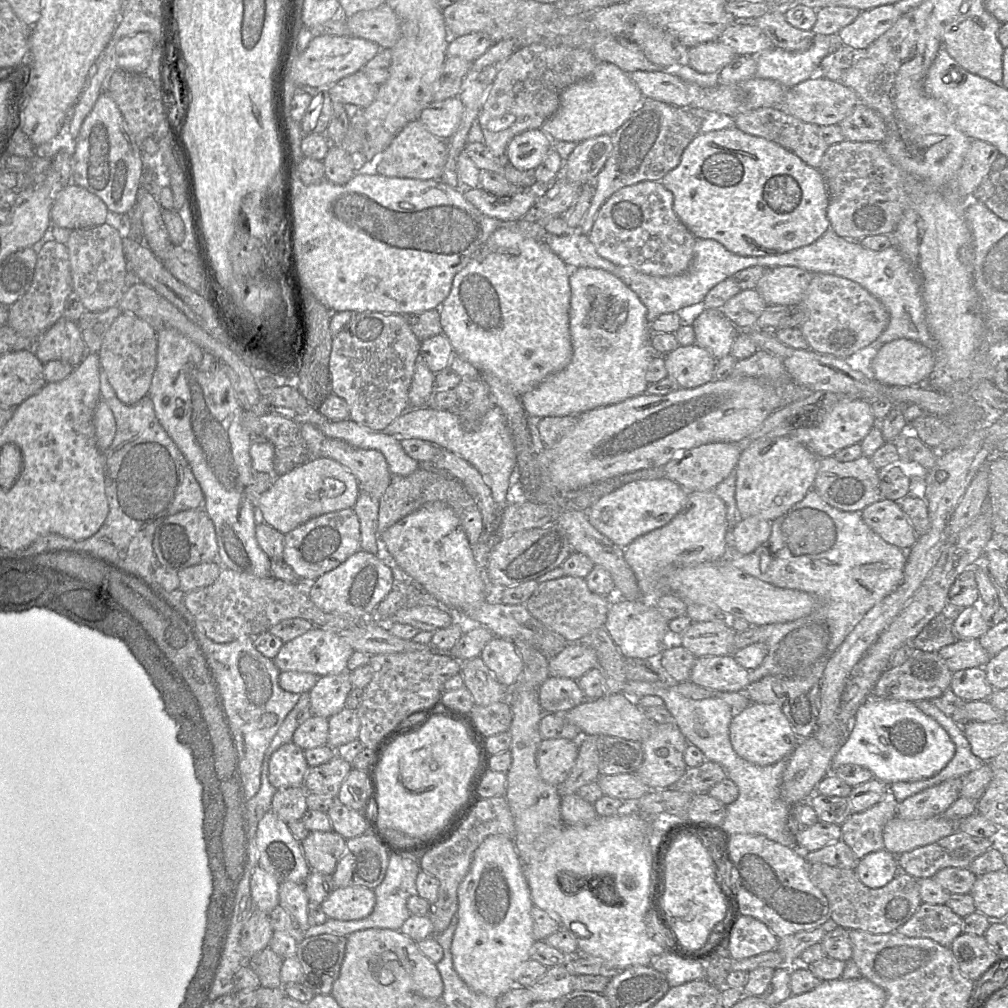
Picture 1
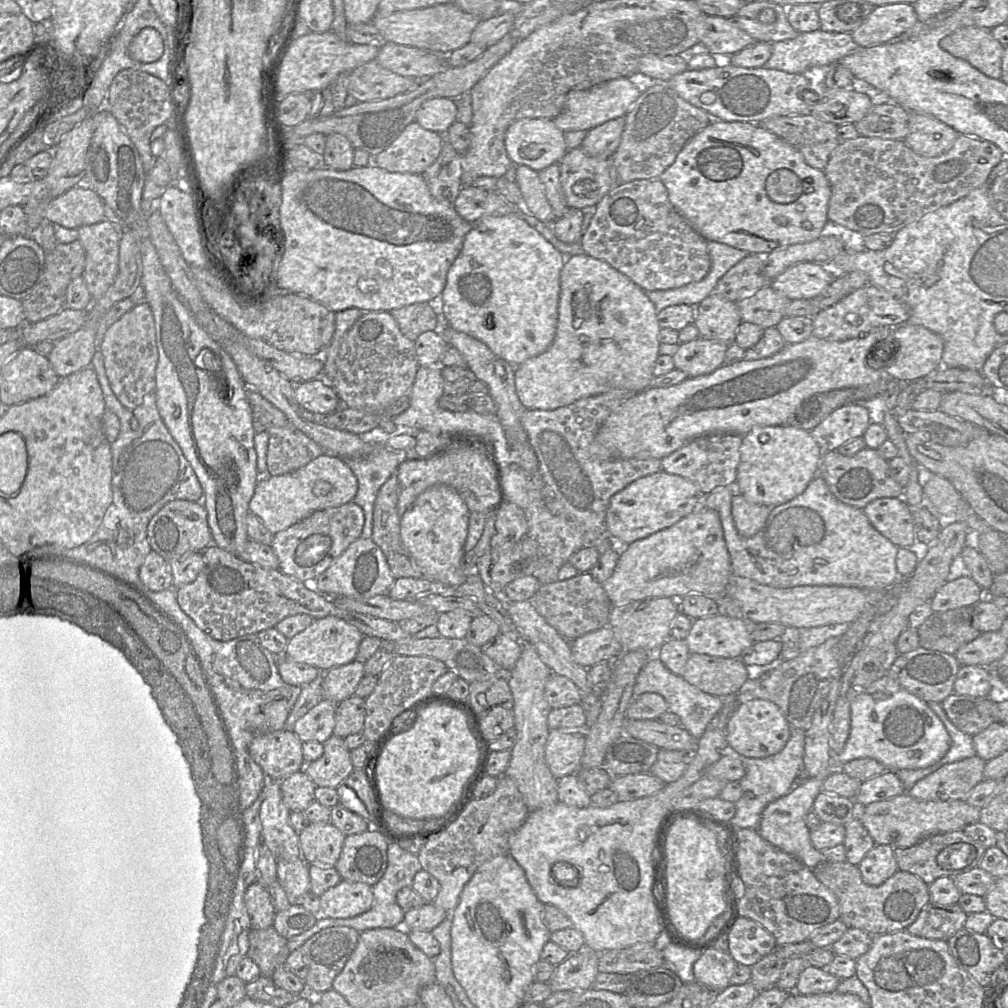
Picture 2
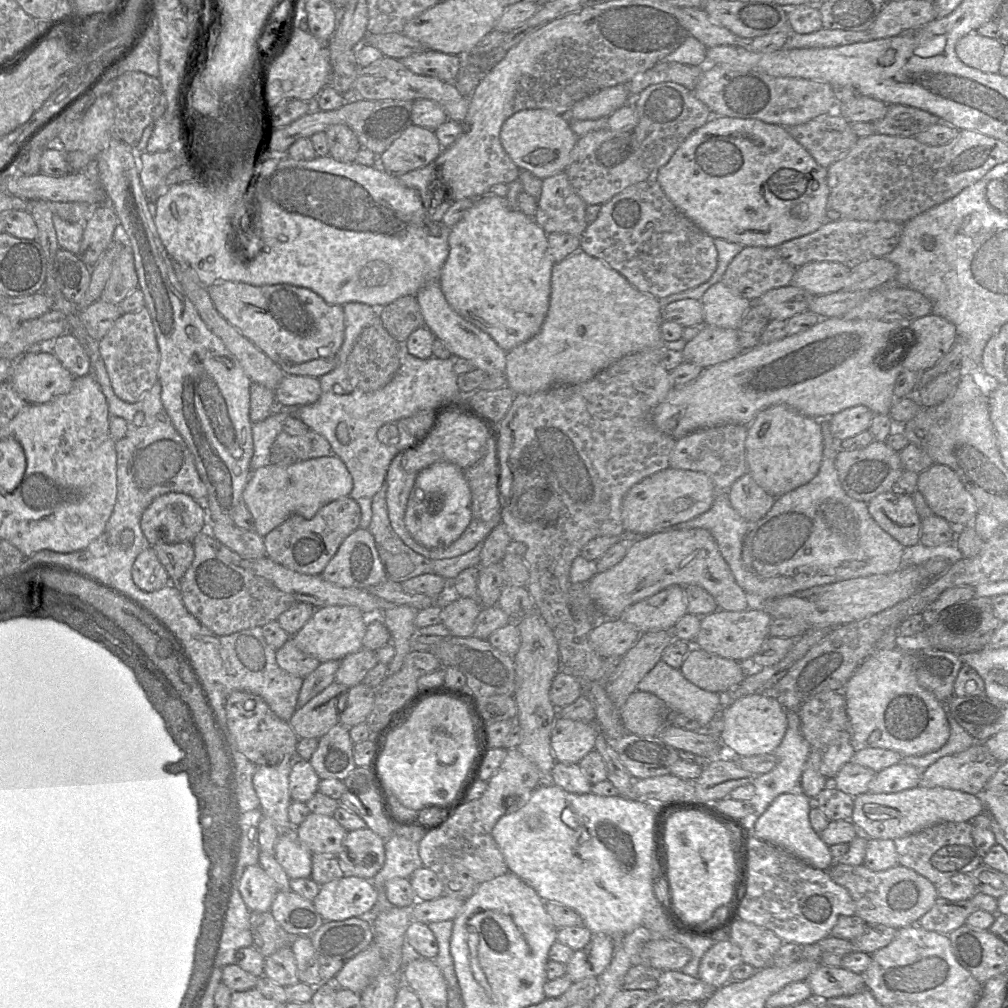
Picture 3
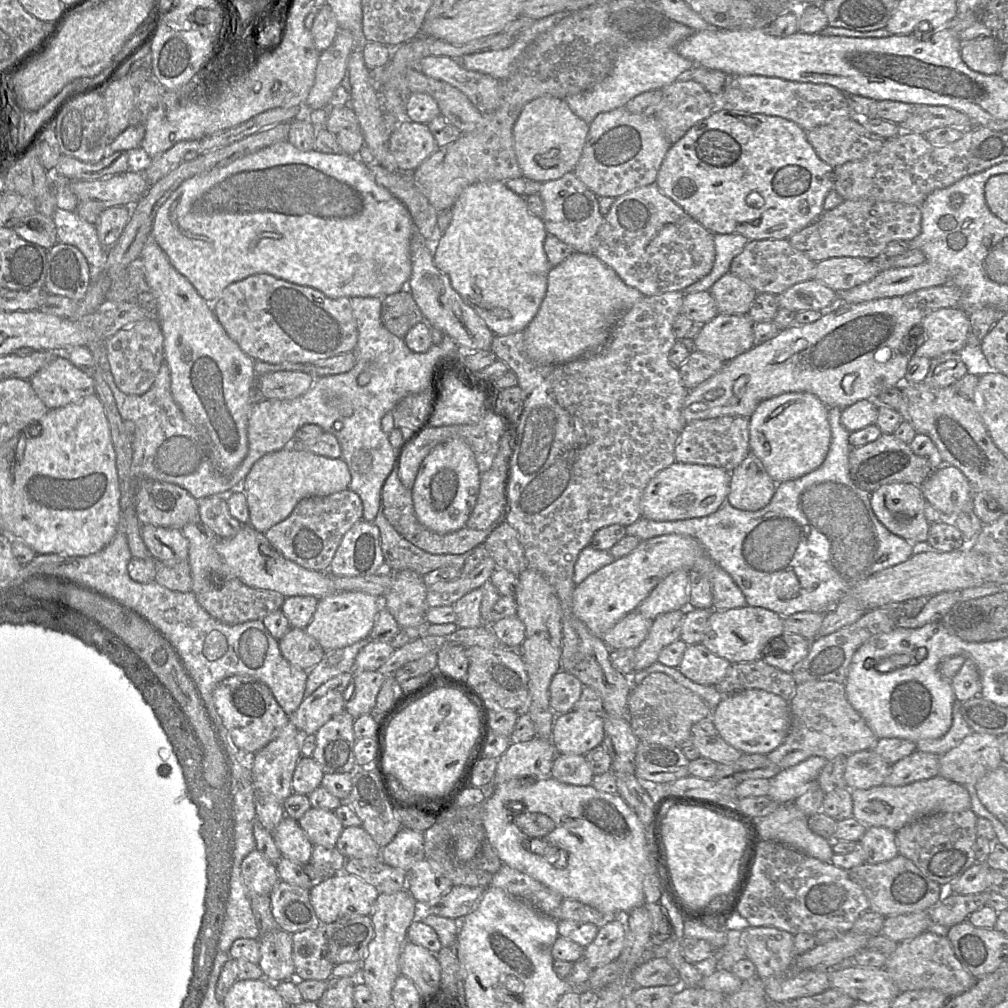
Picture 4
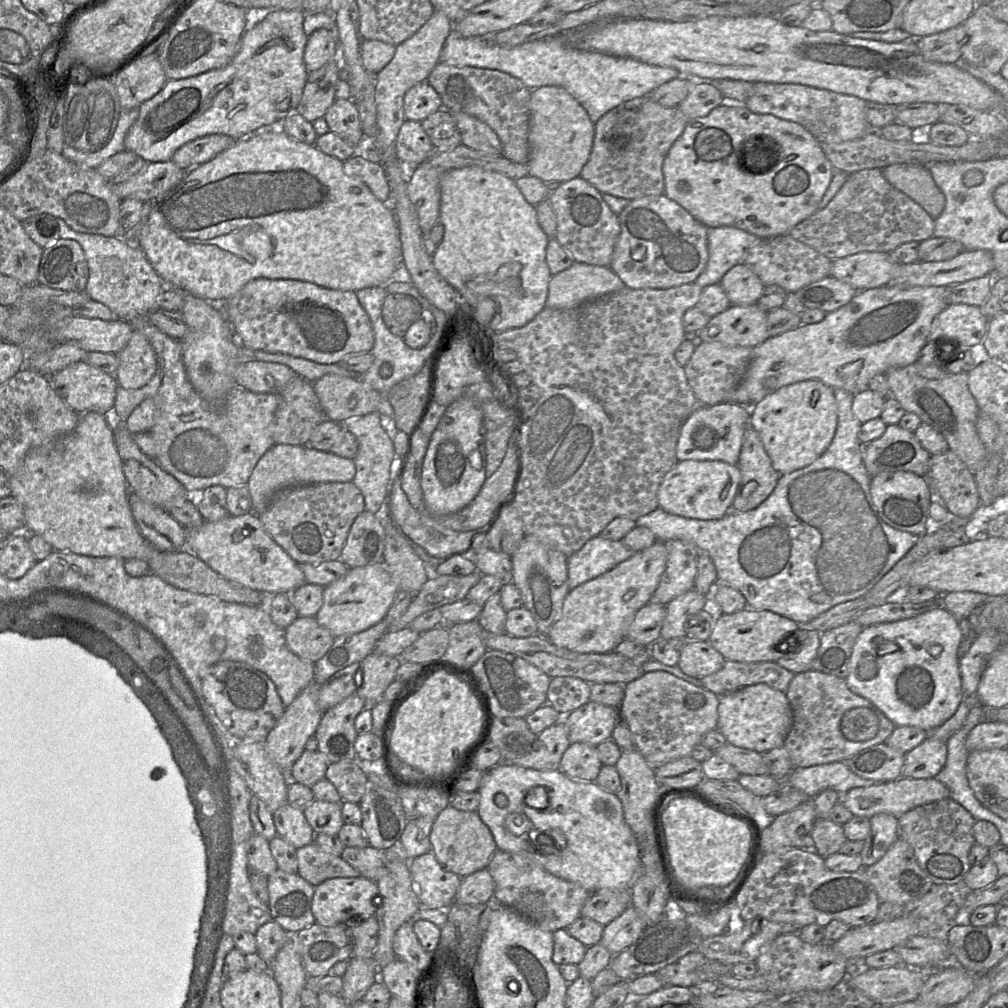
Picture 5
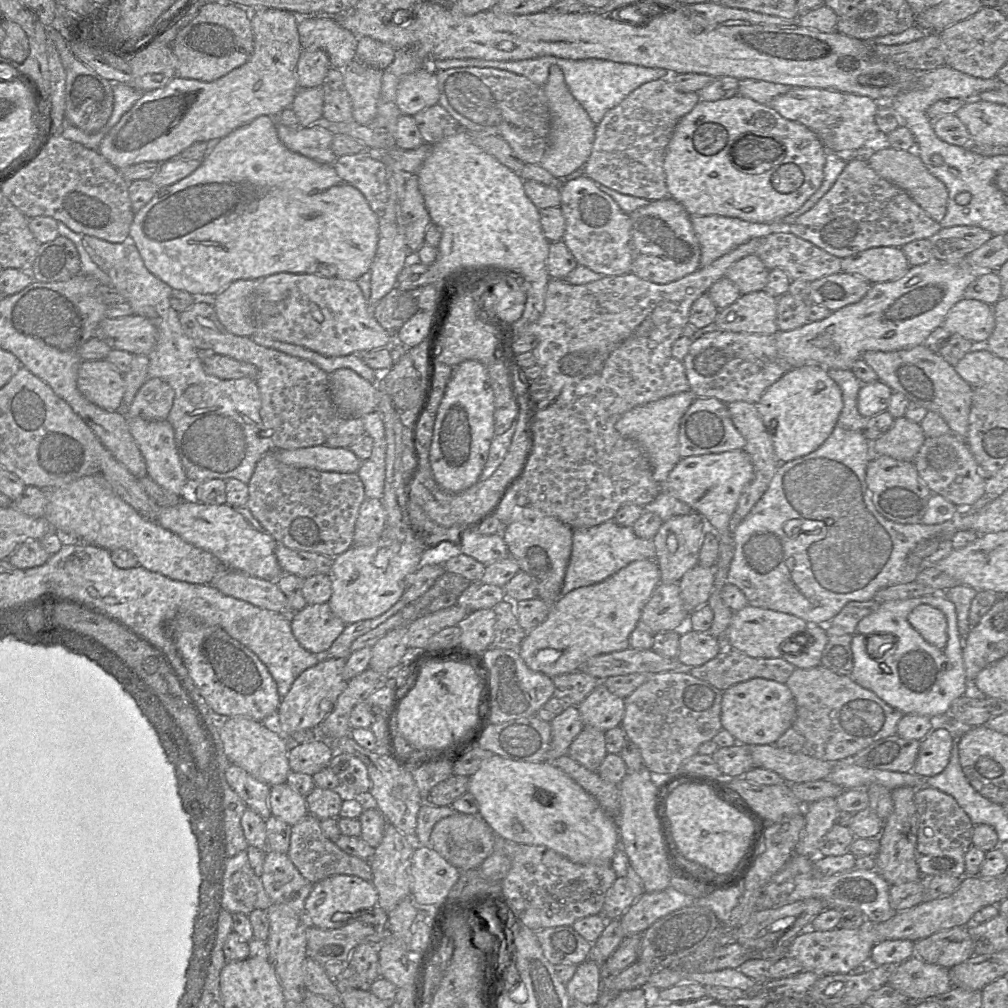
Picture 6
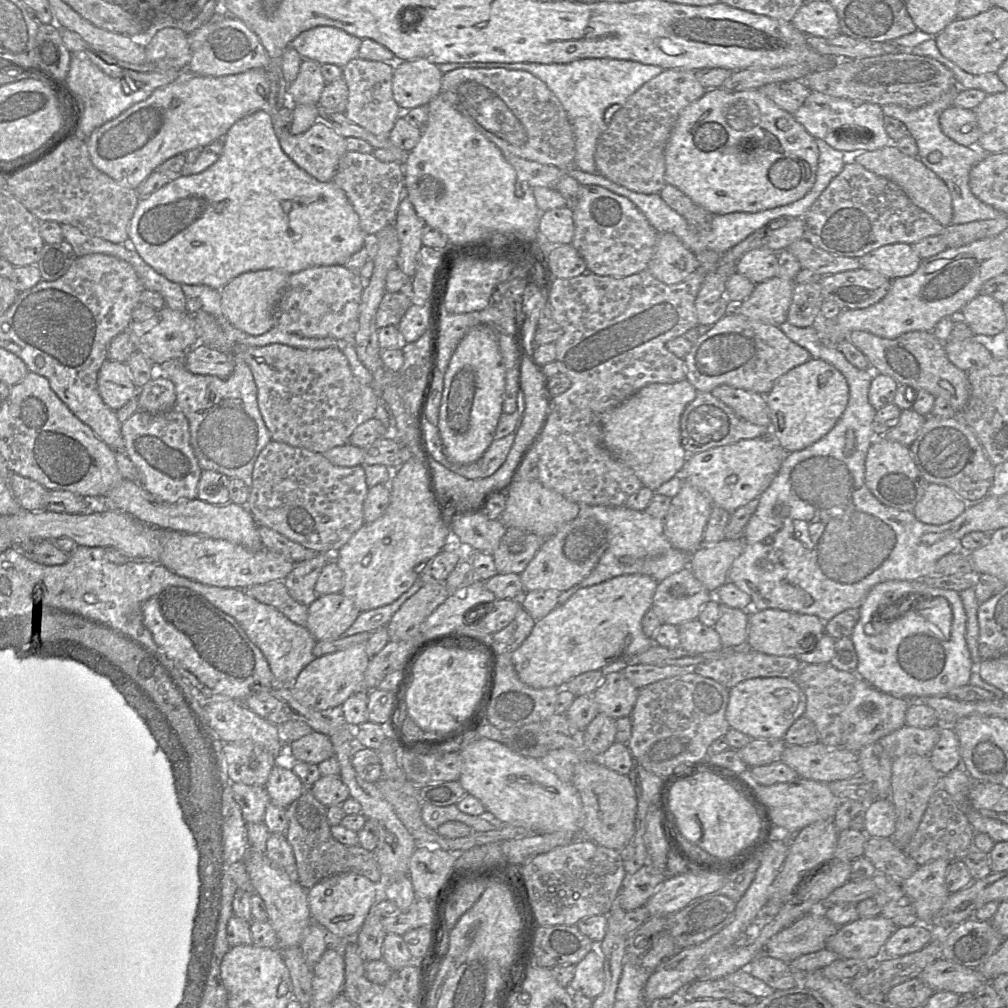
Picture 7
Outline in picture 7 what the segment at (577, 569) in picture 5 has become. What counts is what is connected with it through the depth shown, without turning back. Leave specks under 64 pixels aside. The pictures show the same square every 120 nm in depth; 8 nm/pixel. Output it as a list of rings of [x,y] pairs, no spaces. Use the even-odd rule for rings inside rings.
[[[581,504],[577,517],[589,517],[602,524],[608,532],[609,545],[596,567],[586,578],[568,590],[561,592],[558,605],[564,604],[575,592],[582,588],[600,584],[617,576],[644,574],[659,583],[668,576],[688,567],[692,554],[672,547],[664,534],[664,519],[654,518],[645,511],[629,509],[624,505],[610,507],[584,504]],[[626,557],[631,557],[632,562],[627,563]]]

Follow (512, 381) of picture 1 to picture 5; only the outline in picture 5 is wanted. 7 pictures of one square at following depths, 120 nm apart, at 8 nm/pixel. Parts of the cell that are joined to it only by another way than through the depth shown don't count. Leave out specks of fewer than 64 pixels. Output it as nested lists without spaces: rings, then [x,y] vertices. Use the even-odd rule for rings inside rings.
[[[477,166],[451,169],[444,172],[440,179],[439,222],[443,224],[445,233],[443,240],[432,256],[434,268],[460,294],[464,306],[469,308],[487,331],[502,332],[523,327],[546,307],[549,282],[552,276],[546,262],[546,250],[550,238],[538,223],[535,207],[526,201],[513,179]]]

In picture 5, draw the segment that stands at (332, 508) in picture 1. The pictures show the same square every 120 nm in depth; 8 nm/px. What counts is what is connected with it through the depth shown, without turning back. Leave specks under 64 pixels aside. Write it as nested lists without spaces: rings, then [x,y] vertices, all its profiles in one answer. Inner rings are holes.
[[[275,444],[259,459],[247,482],[252,512],[256,515],[263,513],[272,496],[284,488],[324,482],[350,482],[355,472],[352,459],[318,451],[308,445]]]

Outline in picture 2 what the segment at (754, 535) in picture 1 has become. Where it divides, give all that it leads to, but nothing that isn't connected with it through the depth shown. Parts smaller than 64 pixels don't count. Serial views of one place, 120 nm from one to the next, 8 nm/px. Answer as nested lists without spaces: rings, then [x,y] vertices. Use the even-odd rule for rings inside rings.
[[[734,492],[732,497],[732,516],[738,533],[752,537],[758,533],[768,518],[771,507],[748,502],[743,495]]]

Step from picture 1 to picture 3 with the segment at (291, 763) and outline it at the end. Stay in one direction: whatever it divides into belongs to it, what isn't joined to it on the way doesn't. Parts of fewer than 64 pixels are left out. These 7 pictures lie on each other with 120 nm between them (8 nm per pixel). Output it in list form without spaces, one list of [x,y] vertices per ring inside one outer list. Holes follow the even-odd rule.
[[[245,690],[232,692],[226,702],[227,726],[236,745],[255,765],[277,766],[284,756],[297,758],[298,736],[289,721],[279,718],[262,697]]]

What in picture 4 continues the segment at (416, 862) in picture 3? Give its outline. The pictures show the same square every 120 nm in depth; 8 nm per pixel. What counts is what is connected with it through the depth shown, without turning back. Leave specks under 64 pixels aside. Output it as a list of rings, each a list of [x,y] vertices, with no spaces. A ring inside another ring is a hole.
[[[402,827],[394,839],[381,849],[380,858],[389,866],[407,871],[416,861],[425,859],[424,832]]]

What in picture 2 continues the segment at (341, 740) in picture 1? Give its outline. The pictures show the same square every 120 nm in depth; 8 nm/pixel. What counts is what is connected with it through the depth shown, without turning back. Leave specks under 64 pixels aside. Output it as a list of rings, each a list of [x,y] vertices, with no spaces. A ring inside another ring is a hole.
[[[352,695],[337,704],[334,735],[346,738],[351,734],[363,731],[366,717],[365,700]]]

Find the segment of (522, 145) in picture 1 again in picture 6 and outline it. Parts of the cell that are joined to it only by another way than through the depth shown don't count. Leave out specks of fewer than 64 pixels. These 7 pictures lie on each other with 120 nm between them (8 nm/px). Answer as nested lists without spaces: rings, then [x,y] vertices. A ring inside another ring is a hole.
[[[552,65],[543,87],[551,112],[551,132],[548,147],[539,165],[556,178],[566,178],[582,169],[587,162],[595,140],[596,125],[566,85],[561,69]]]

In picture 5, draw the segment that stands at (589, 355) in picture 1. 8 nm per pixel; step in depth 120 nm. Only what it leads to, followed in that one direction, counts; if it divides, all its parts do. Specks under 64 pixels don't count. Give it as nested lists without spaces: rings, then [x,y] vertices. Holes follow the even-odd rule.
[[[574,262],[568,269],[552,275],[546,307],[573,309],[626,285],[610,267]]]

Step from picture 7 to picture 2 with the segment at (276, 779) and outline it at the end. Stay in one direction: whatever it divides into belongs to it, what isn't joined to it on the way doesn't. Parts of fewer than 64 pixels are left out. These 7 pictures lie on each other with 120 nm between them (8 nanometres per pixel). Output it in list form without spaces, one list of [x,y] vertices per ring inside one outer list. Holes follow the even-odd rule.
[[[302,857],[278,858],[277,881],[283,887],[289,903],[310,891],[309,865]]]

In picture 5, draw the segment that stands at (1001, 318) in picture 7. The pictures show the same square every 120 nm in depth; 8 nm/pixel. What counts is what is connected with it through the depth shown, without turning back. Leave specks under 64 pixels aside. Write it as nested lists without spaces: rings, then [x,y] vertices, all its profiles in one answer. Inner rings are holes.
[[[950,304],[934,318],[928,341],[948,339],[959,347],[971,347],[983,341],[988,321],[978,306]]]

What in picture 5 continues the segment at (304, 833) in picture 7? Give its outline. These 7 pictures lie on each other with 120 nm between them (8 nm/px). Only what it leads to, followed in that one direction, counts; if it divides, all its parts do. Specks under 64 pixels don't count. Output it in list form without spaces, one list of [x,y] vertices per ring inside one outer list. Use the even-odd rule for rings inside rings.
[[[315,841],[296,849],[297,873],[313,886],[336,877],[358,877],[360,873],[336,856],[324,851]]]

